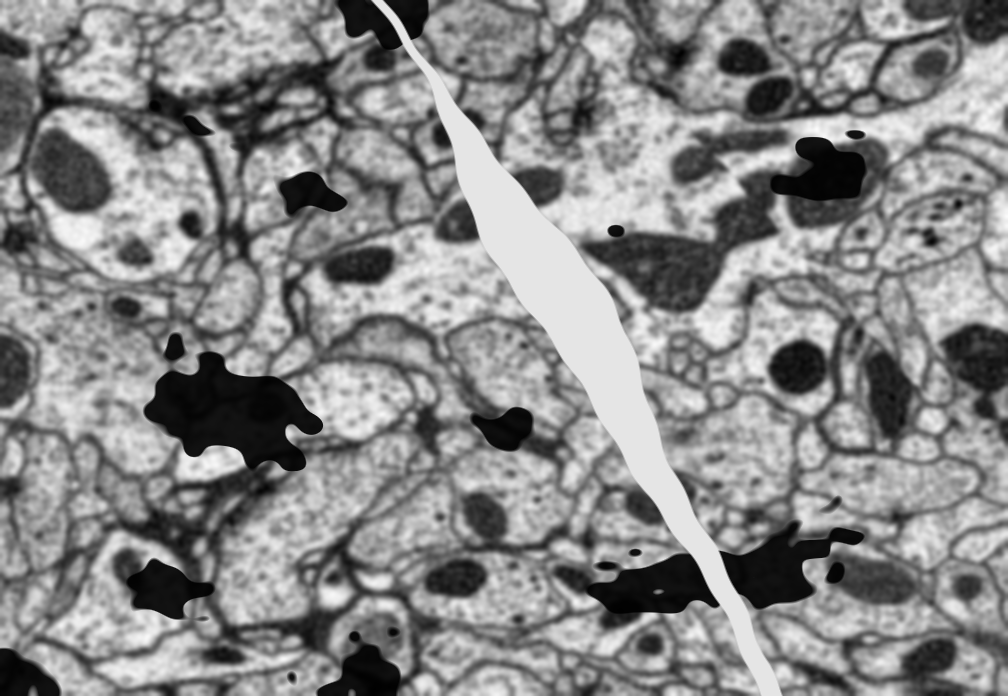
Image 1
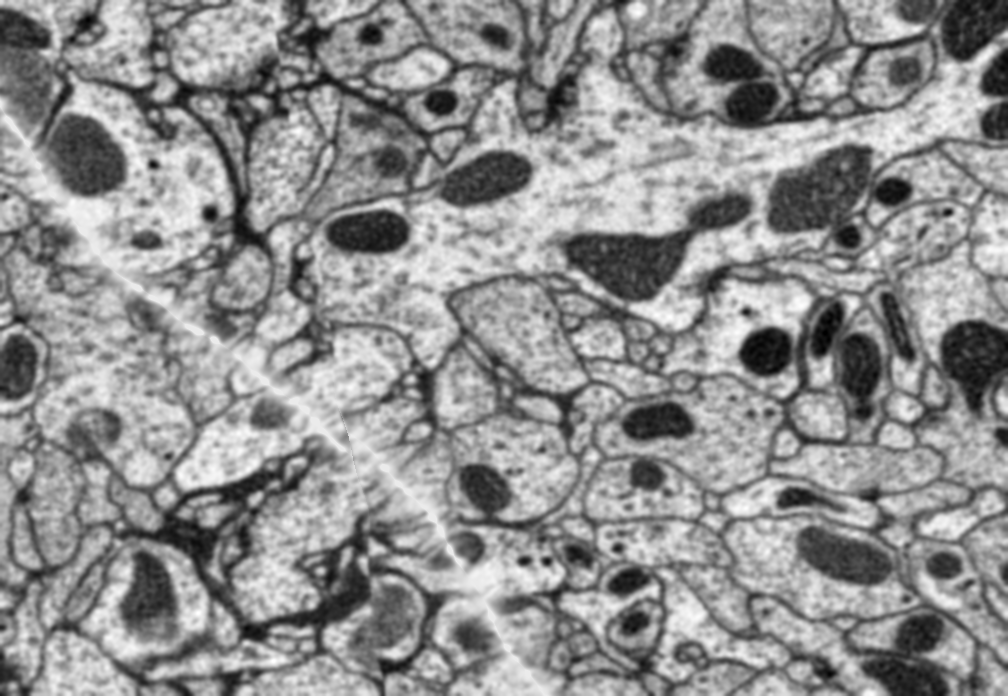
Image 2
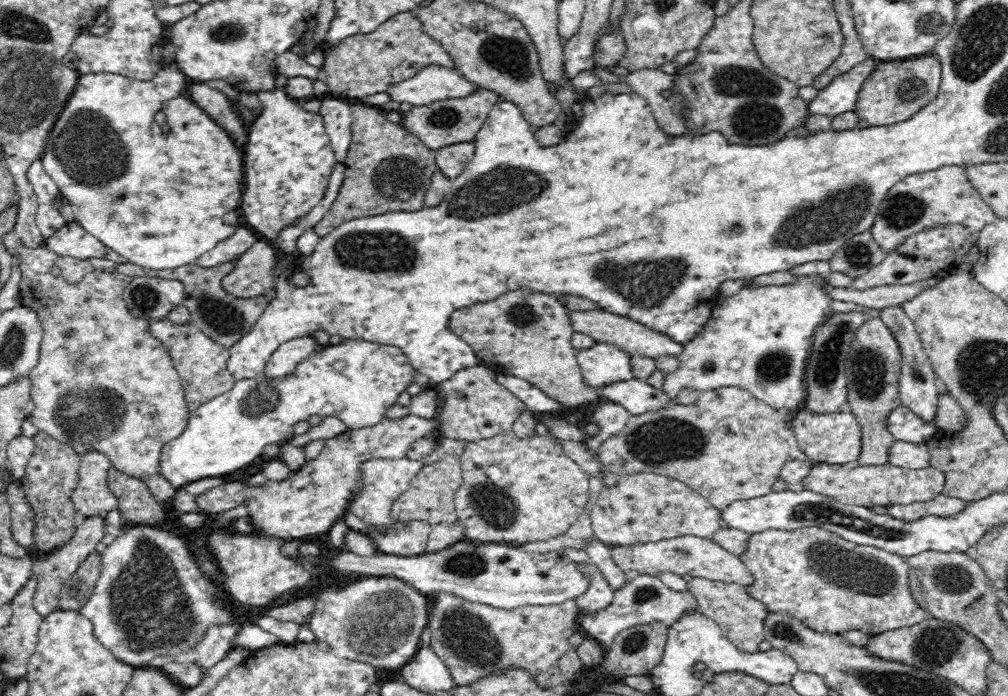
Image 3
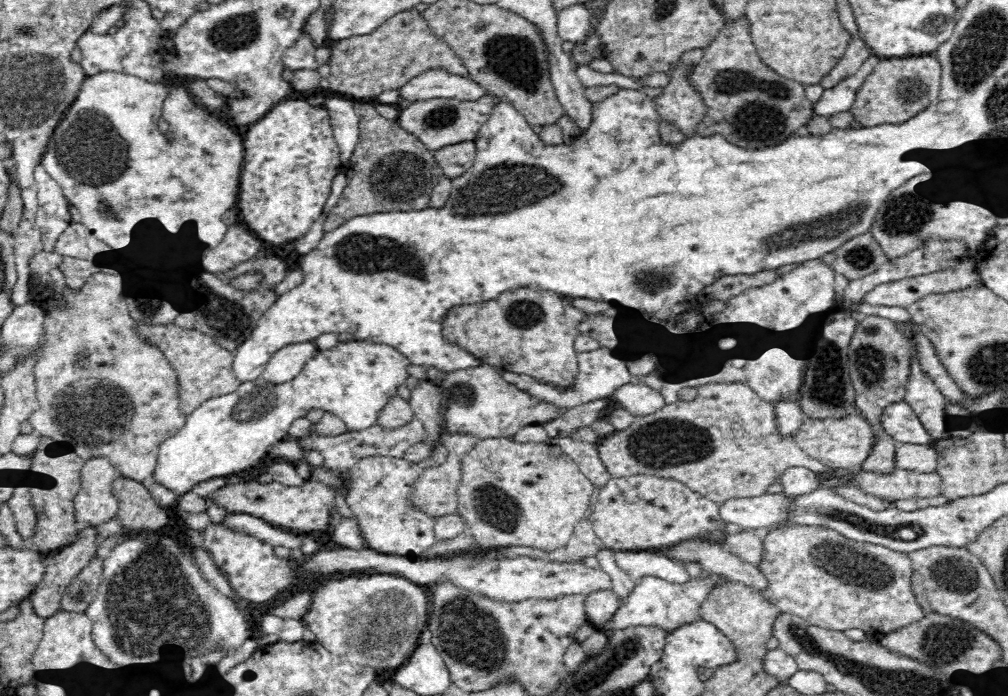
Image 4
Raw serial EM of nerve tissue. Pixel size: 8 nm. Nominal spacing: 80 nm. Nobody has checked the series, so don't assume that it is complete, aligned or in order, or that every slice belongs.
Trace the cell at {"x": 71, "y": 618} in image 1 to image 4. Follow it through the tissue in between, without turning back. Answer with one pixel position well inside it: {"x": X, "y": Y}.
{"x": 153, "y": 606}

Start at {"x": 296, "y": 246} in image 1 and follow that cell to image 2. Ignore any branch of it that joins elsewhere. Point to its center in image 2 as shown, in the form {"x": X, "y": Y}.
{"x": 365, "y": 132}

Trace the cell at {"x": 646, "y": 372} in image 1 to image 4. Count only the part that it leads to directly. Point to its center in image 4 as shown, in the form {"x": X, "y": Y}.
{"x": 641, "y": 400}

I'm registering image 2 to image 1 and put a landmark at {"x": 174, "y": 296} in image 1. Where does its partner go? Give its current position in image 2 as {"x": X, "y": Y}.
{"x": 183, "y": 283}

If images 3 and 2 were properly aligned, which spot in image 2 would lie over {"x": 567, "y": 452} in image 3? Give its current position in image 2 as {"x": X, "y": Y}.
{"x": 561, "y": 436}

